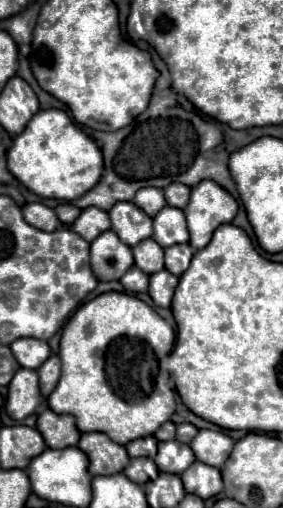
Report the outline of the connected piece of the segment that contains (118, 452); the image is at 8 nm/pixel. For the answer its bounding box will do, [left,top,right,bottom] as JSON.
[78,432,130,474]

